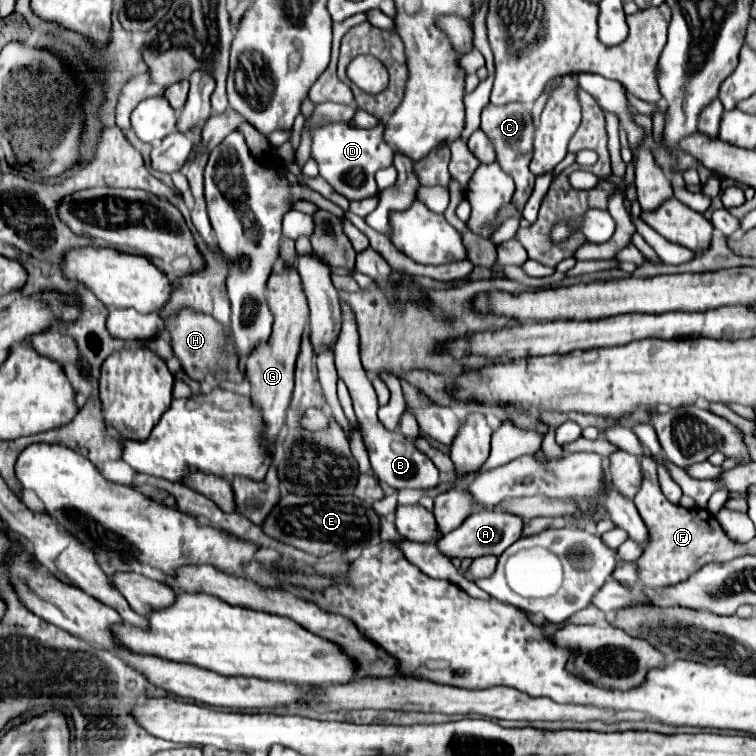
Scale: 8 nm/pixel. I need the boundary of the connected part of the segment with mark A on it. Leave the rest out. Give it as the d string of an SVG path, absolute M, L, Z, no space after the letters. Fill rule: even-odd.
M476 511L472 513L458 529L450 531L448 535L444 535L438 541L438 549L448 555L448 557L482 557L482 555L502 555L516 539L520 539L522 535L522 519L512 515L512 513L504 513L504 511Z

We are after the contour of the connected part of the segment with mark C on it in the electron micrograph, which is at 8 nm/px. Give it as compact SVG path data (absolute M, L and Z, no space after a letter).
M488 103L482 109L480 119L482 119L480 129L486 133L486 137L490 139L490 143L496 149L496 163L516 183L516 193L514 193L512 203L516 203L516 207L520 207L520 211L522 211L534 189L534 175L528 165L530 165L530 155L532 155L532 139L534 139L536 123L534 123L530 111L526 111L526 107L522 103L506 103L506 107L496 107L496 105Z

